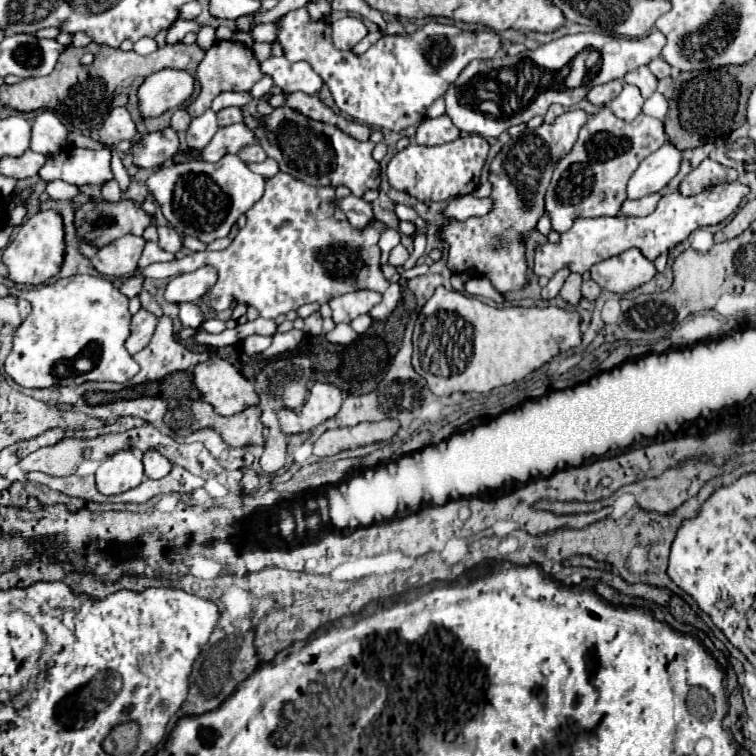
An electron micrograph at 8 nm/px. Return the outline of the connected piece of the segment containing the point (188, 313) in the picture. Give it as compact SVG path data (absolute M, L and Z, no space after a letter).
M184 302L184 304L180 304L180 316L178 318L180 318L180 322L184 326L198 328L202 324L202 320L204 320L204 314L202 314L202 310L196 304Z

